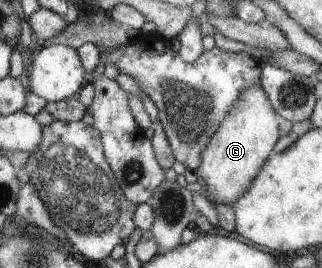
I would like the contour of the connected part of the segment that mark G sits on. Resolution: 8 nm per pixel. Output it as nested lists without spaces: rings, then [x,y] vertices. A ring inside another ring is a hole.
[[[252,85],[240,93],[240,99],[236,99],[230,113],[220,123],[219,130],[208,142],[202,165],[195,172],[197,180],[202,179],[206,183],[206,191],[216,203],[232,207],[236,199],[251,190],[252,182],[281,137],[278,129],[280,121],[282,118],[278,117],[278,112],[271,106],[262,86]]]

